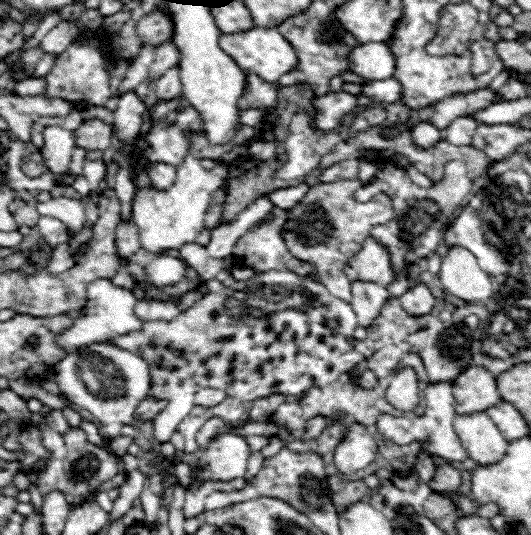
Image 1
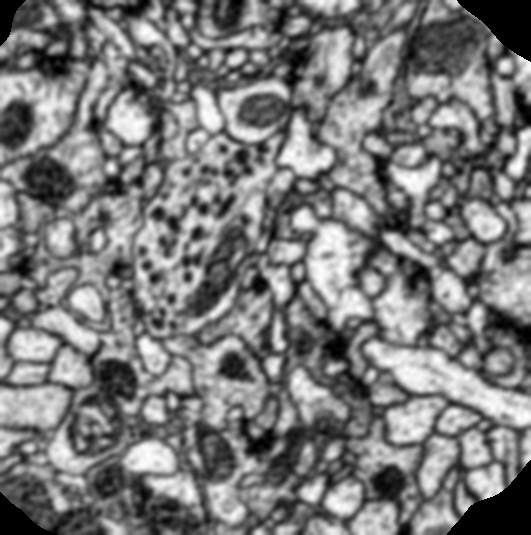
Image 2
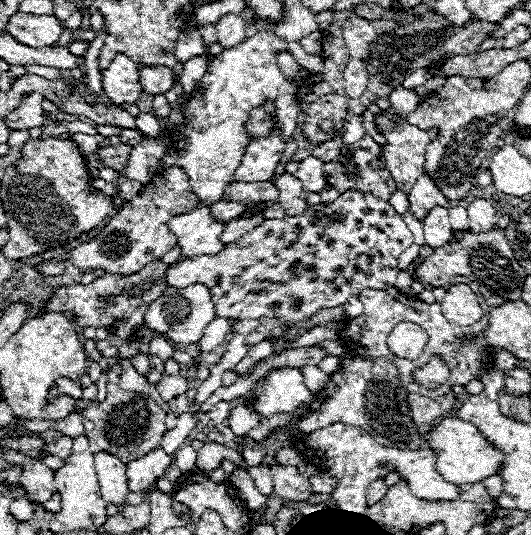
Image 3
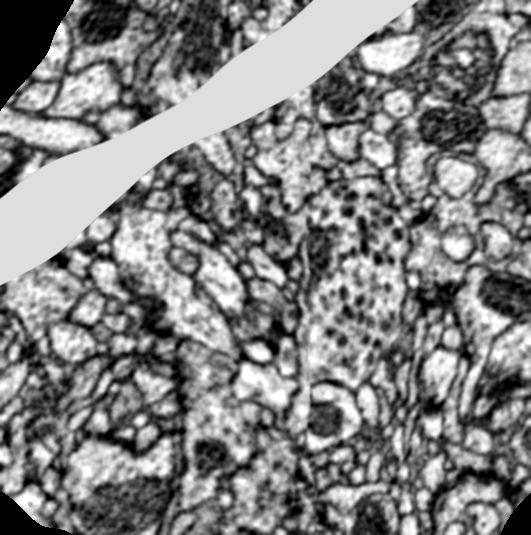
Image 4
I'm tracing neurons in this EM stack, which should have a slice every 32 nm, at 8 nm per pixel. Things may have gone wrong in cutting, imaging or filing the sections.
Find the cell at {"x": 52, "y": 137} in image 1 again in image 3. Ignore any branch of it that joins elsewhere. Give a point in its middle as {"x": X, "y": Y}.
{"x": 121, "y": 84}

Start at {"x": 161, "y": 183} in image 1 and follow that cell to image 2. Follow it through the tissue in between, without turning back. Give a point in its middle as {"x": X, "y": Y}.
{"x": 371, "y": 282}

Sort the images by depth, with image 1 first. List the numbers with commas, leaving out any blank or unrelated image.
1, 2, 4, 3

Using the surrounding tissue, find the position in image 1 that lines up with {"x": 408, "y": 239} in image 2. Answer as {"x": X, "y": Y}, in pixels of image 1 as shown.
{"x": 116, "y": 184}

